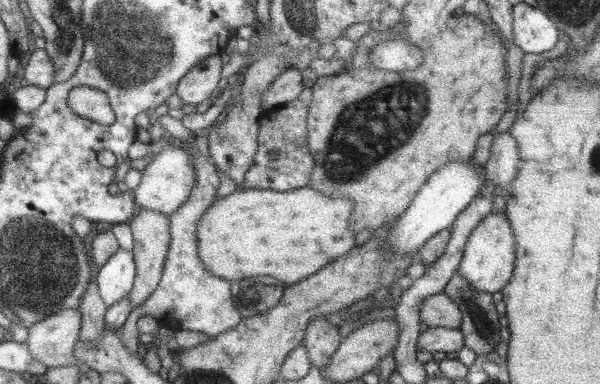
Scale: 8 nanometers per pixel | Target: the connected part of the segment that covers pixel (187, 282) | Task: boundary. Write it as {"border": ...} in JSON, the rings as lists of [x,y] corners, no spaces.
{"border":[[[168,113],[158,117],[157,120],[160,121],[166,134],[170,136],[173,142],[179,142],[188,149],[188,153],[192,157],[196,184],[190,190],[186,202],[174,209],[168,218],[169,247],[158,286],[140,306],[131,308],[124,324],[116,329],[128,350],[131,350],[141,359],[143,358],[142,347],[138,341],[139,332],[135,321],[145,314],[159,321],[166,332],[186,329],[201,332],[211,337],[225,332],[225,330],[230,330],[241,319],[231,294],[233,283],[218,278],[218,276],[214,276],[214,273],[207,270],[200,260],[196,242],[196,223],[200,221],[202,214],[210,204],[215,201],[215,194],[219,188],[218,174],[216,174],[213,164],[201,156],[196,145],[191,141],[193,133],[186,129],[180,120],[170,117]]]}

